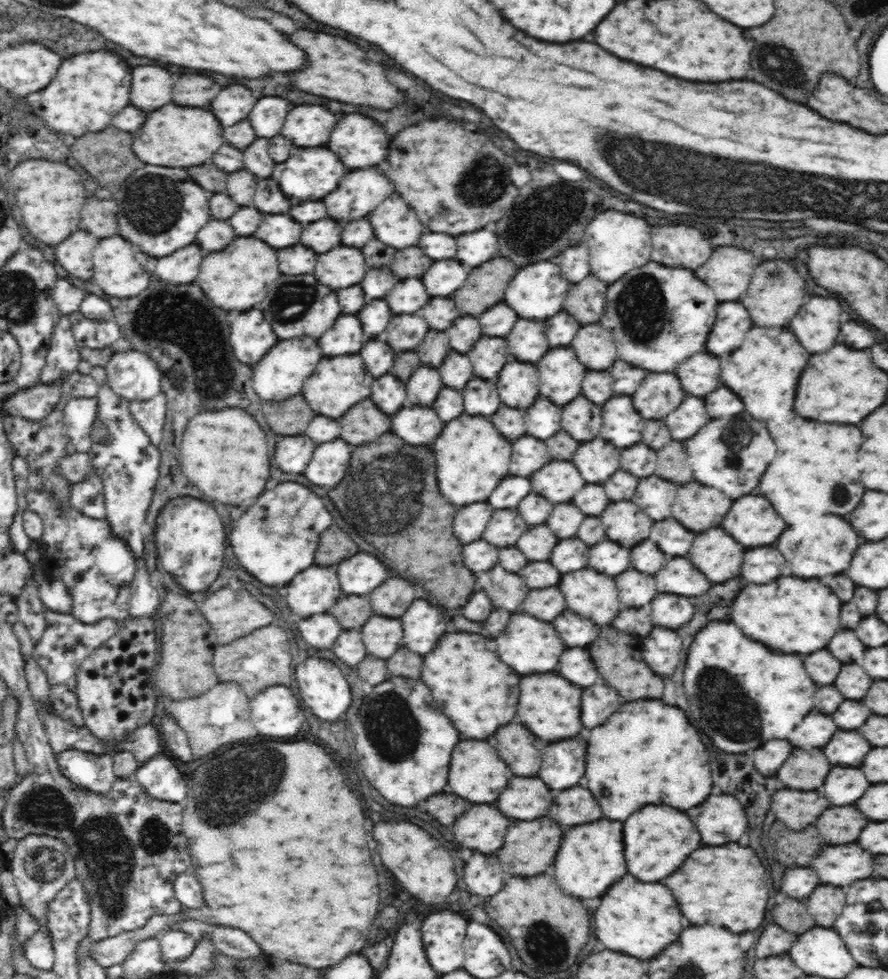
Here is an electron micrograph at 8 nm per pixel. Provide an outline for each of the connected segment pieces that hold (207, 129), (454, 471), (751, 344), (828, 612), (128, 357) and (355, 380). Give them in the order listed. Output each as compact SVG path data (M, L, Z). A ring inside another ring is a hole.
M166 104L160 110L152 112L144 122L144 126L140 128L140 132L136 130L132 136L134 136L132 150L140 160L166 168L200 166L208 158L212 158L212 154L218 150L220 144L224 144L222 126L212 112L200 108L176 106L176 104Z
M468 414L448 422L432 448L436 454L436 478L440 492L452 504L460 506L488 500L492 490L508 474L508 462L512 456L512 444L500 436L490 420Z
M752 328L746 334L746 340L732 354L724 354L720 358L722 366L722 382L740 396L746 406L746 412L756 420L768 420L778 416L778 412L786 414L794 406L794 392L800 380L802 370L808 364L810 354L796 342L796 336L784 328Z
M782 576L782 586L778 580L764 586L746 586L736 596L730 618L746 636L776 652L810 654L814 650L826 648L830 638L840 630L840 608L842 602L836 598L836 594L832 594L832 590L822 586L818 580Z
M115 352L105 371L113 392L128 401L150 400L161 391L158 366L144 352Z
M358 354L322 358L320 366L316 366L314 374L310 378L306 378L302 394L304 394L304 398L308 400L308 404L314 412L318 412L322 416L338 418L344 412L348 412L351 409L350 406L354 406L362 398L370 396L372 382L374 382L374 378L368 374L362 358Z

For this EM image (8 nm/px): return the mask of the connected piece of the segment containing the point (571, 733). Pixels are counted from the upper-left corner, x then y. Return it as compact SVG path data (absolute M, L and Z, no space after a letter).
M556 674L522 676L520 678L520 704L518 704L518 712L516 712L516 722L524 724L528 730L532 730L534 736L548 740L548 742L574 738L582 732L580 696L582 696L582 688L572 686L562 676L556 676Z

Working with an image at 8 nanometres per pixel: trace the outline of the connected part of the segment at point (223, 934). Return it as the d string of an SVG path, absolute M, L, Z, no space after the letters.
M211 926L210 939L218 951L236 959L254 958L260 954L258 944L238 928Z

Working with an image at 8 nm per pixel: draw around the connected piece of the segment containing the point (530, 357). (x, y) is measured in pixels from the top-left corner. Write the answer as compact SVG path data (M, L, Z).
M520 318L506 336L508 350L520 362L538 362L548 352L544 324L538 320Z

